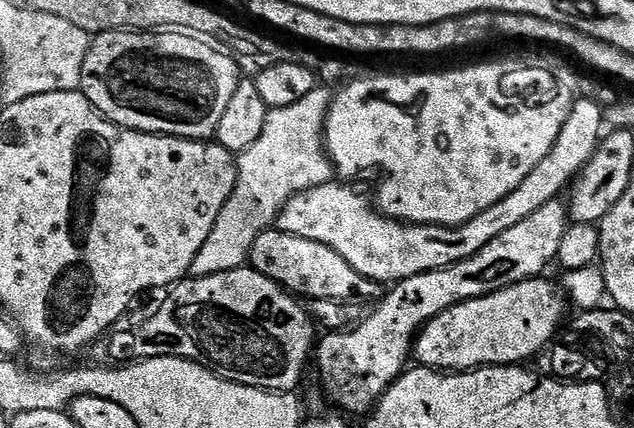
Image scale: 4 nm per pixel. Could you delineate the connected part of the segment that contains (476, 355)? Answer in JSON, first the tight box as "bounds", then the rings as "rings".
{"bounds":[414,277,568,372],"rings":[[[547,277],[527,278],[514,285],[500,289],[484,298],[472,298],[469,302],[460,302],[436,318],[428,321],[427,327],[414,339],[414,358],[421,367],[445,372],[463,372],[481,366],[517,365],[539,355],[540,351],[551,342],[559,331],[559,324],[568,304],[563,291]]]}

